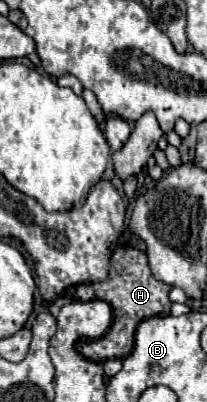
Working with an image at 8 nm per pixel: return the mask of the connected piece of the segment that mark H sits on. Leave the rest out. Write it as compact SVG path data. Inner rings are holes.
M118 246L110 260L110 274L106 280L96 284L80 284L76 288L76 296L80 300L106 300L114 310L114 324L100 340L84 340L78 342L78 352L94 362L104 362L108 358L126 358L134 346L134 334L138 324L144 318L170 314L172 302L168 300L170 286L156 280L150 272L146 254L132 246Z

